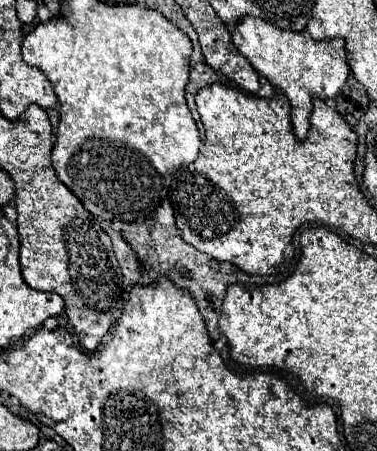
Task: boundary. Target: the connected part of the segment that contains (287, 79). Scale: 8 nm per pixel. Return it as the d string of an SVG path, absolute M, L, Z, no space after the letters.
M245 18L241 24L235 24L233 28L233 44L237 46L239 54L245 56L251 66L257 70L259 76L267 78L271 86L283 94L291 104L291 122L293 122L293 134L297 140L305 140L311 128L311 108L313 100L333 100L345 86L351 66L347 64L345 56L345 44L341 38L335 40L321 40L315 42L307 32L285 32L279 28L273 28L273 24L257 18Z

